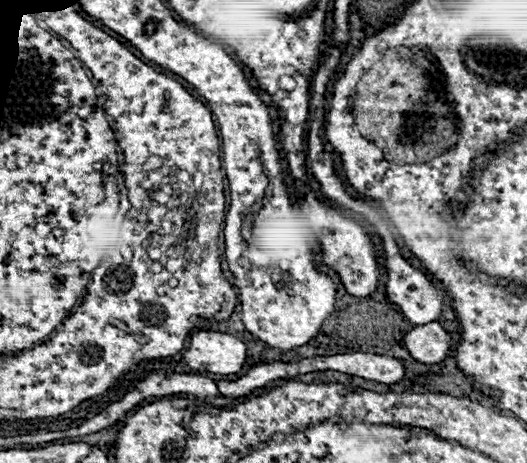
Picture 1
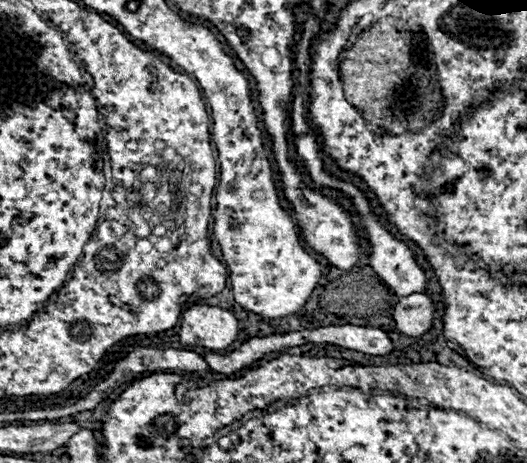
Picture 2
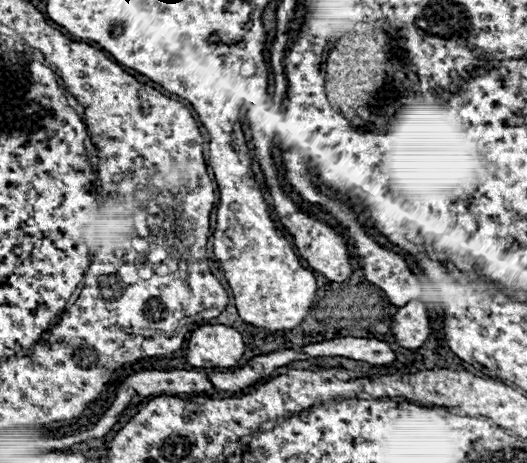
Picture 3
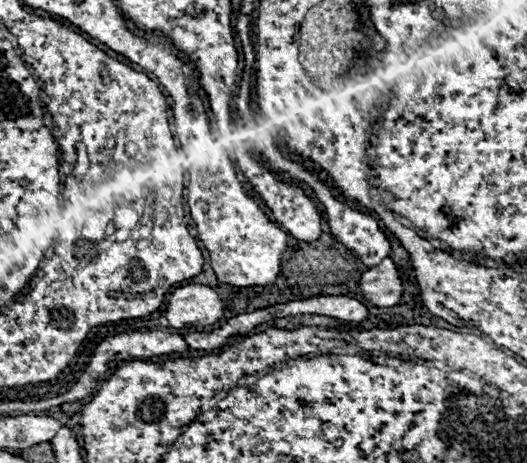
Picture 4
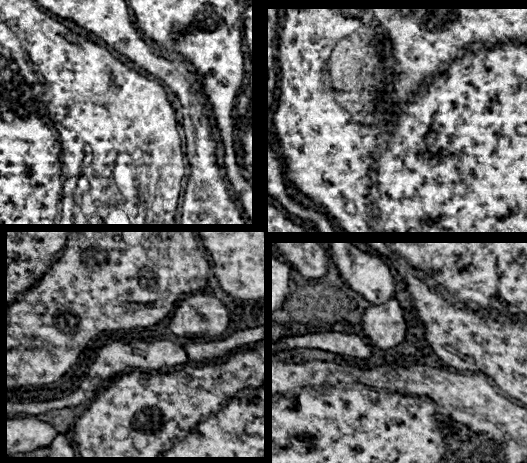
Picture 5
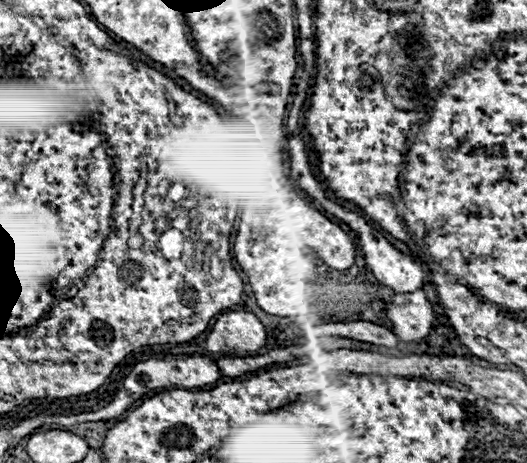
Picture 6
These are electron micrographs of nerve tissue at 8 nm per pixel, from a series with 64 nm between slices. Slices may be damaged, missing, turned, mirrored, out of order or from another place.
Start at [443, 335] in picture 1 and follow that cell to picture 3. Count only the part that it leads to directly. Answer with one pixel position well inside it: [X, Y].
[411, 325]

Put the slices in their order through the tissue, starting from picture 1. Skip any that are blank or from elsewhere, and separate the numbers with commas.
1, 2, 3, 4, 5, 6

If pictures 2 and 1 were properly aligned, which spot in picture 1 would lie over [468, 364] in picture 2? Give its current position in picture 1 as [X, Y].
[474, 394]

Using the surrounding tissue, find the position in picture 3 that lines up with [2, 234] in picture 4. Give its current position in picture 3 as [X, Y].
[34, 262]

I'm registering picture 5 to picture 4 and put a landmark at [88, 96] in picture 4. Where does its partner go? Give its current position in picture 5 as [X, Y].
[97, 96]

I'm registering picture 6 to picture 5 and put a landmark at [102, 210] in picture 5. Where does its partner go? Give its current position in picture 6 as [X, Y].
[159, 227]

